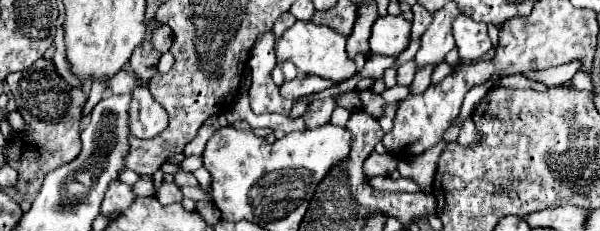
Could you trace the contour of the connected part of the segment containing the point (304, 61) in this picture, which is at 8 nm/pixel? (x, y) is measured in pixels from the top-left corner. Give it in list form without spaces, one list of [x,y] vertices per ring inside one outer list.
[[[297,21],[293,27],[289,27],[285,35],[275,43],[279,63],[285,59],[291,59],[301,73],[319,75],[333,81],[347,81],[357,75],[355,61],[347,55],[345,47],[347,47],[347,37],[343,37],[339,31],[325,25],[303,23],[303,21]]]

